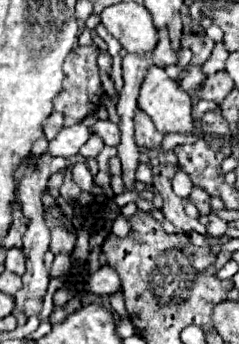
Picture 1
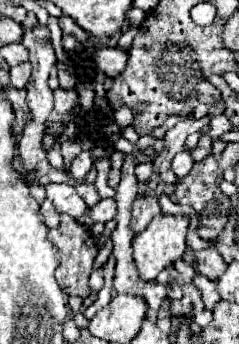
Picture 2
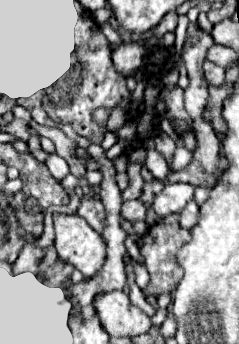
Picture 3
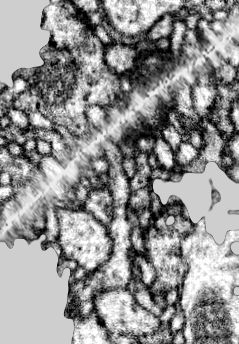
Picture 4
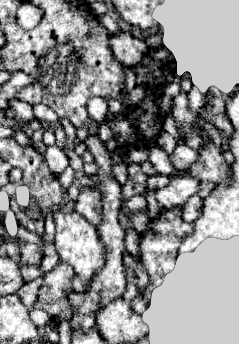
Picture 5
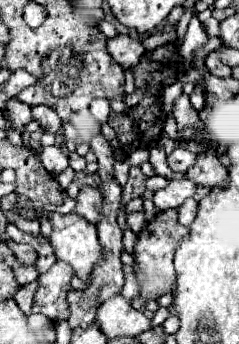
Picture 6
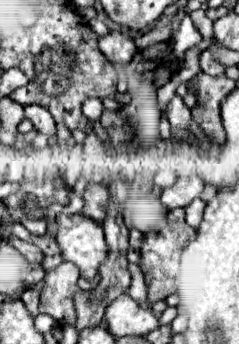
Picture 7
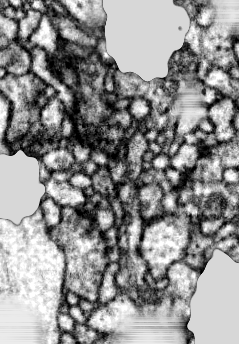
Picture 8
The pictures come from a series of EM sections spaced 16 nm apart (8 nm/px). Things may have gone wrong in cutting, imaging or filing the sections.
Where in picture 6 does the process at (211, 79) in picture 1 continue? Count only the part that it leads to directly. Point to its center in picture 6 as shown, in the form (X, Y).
(26, 254)

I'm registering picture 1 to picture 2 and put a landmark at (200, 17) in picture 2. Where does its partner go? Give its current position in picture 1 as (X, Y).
(190, 332)

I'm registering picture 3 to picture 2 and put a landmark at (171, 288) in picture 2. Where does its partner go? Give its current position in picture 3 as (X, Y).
(67, 287)

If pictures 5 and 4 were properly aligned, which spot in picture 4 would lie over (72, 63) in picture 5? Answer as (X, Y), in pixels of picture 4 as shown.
(69, 71)

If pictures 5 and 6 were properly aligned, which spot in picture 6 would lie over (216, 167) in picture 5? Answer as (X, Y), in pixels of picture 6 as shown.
(212, 171)

